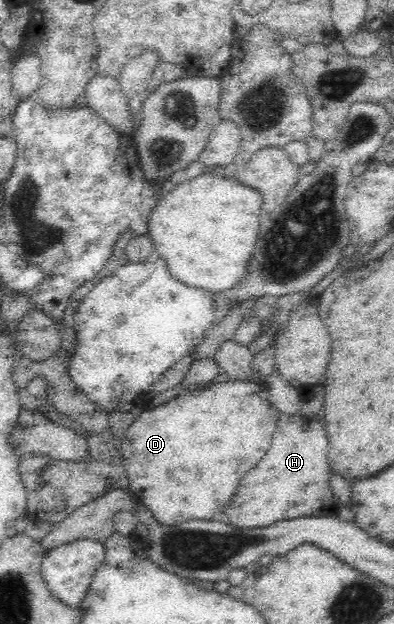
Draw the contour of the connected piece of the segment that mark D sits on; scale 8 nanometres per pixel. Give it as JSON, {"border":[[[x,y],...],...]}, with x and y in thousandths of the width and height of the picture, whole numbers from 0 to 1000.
{"border":[[[553,607],[508,622],[485,622],[480,630],[457,633],[381,659],[363,659],[355,668],[340,673],[340,678],[307,700],[310,742],[315,744],[315,752],[322,755],[327,784],[355,809],[371,811],[386,821],[386,827],[391,827],[396,835],[426,843],[444,843],[452,838],[462,838],[462,835],[482,835],[482,832],[538,835],[553,822],[563,822],[574,816],[574,809],[584,806],[584,800],[594,796],[604,771],[619,764],[619,758],[629,758],[665,736],[665,729],[685,716],[690,688],[706,681],[713,662],[688,647],[683,636],[680,622],[675,622],[670,611],[650,614],[635,609],[574,607],[566,611]]]}

